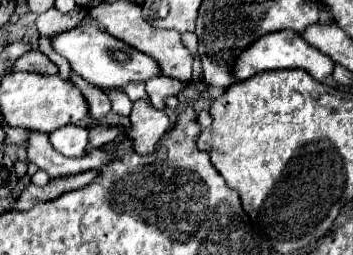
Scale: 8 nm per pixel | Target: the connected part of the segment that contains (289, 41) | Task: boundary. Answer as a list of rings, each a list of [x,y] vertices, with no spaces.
[[[277,31],[273,35],[261,37],[253,47],[247,47],[247,51],[241,53],[241,59],[237,59],[235,67],[235,79],[249,79],[255,73],[271,71],[271,69],[305,69],[313,79],[325,81],[333,73],[333,59],[325,53],[321,53],[317,47],[303,41],[301,33],[297,31]]]

